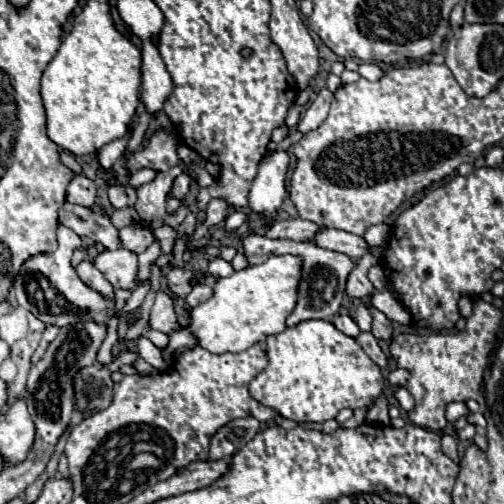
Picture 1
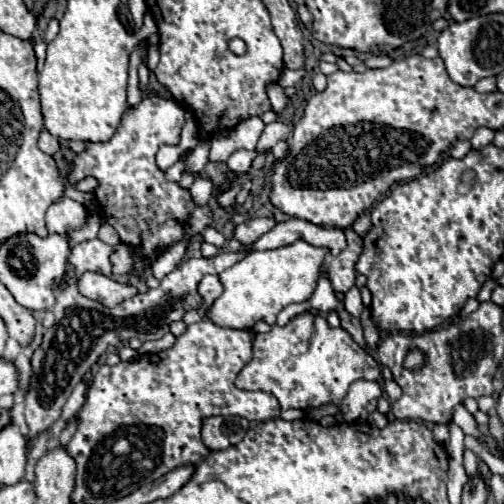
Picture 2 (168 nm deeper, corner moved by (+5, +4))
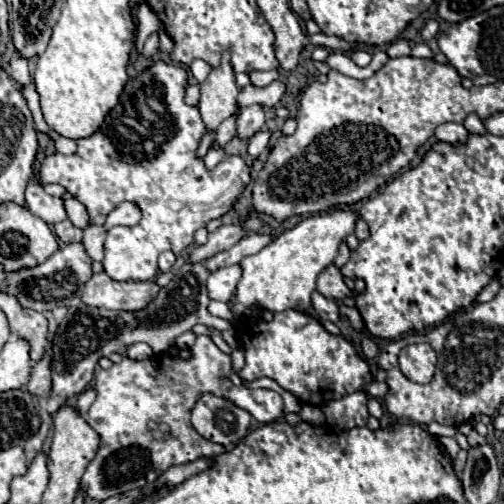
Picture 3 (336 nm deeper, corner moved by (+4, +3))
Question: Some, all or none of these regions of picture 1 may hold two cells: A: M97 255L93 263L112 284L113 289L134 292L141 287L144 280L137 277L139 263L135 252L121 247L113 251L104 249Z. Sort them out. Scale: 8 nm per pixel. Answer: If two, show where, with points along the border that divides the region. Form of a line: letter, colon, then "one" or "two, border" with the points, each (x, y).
A: one

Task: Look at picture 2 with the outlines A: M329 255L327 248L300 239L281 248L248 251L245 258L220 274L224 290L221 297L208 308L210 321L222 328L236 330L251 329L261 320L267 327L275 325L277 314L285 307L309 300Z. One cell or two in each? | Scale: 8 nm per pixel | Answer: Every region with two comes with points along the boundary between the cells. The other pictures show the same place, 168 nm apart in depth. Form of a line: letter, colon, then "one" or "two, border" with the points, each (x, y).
A: one

